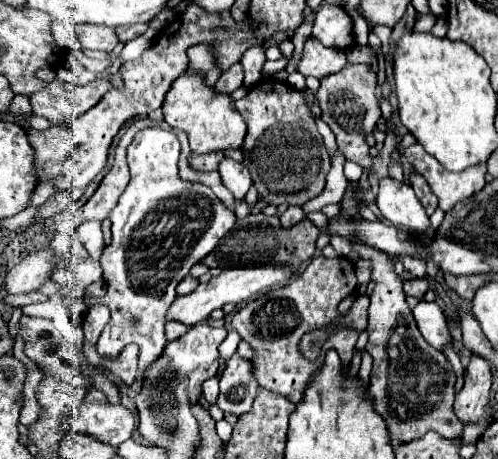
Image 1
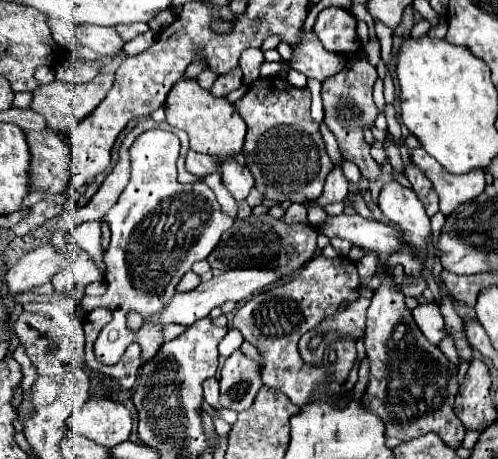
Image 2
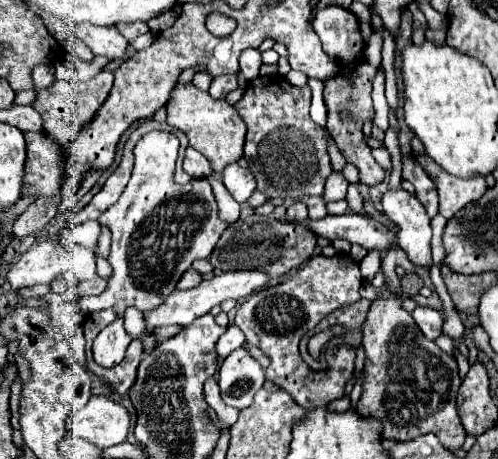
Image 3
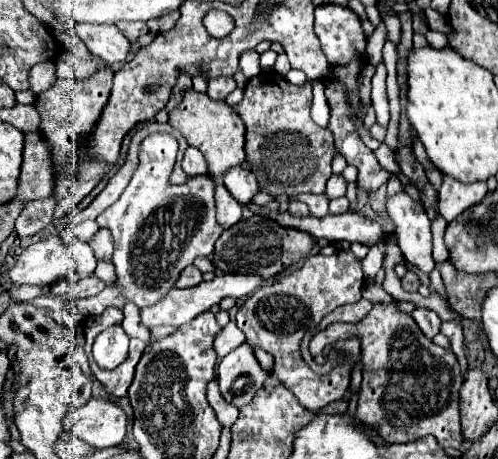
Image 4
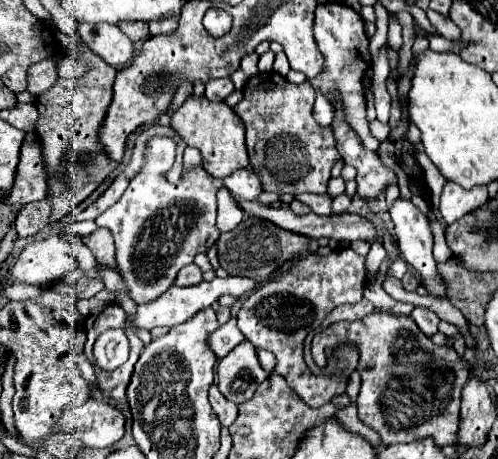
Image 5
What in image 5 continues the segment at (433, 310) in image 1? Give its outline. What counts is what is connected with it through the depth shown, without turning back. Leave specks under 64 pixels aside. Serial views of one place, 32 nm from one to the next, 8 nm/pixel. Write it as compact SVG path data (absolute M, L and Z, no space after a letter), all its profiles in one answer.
M416 306L416 308L410 312L410 318L418 324L418 328L420 328L426 336L432 336L432 334L438 332L438 322L440 322L440 318L438 318L432 310Z

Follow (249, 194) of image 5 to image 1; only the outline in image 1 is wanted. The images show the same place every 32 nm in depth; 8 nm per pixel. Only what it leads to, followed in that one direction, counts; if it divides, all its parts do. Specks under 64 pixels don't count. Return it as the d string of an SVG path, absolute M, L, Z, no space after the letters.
M224 158L218 166L218 172L222 176L222 182L224 186L234 194L236 200L244 200L246 192L250 190L252 186L252 178L250 178L250 172L244 164L232 160L232 158Z

